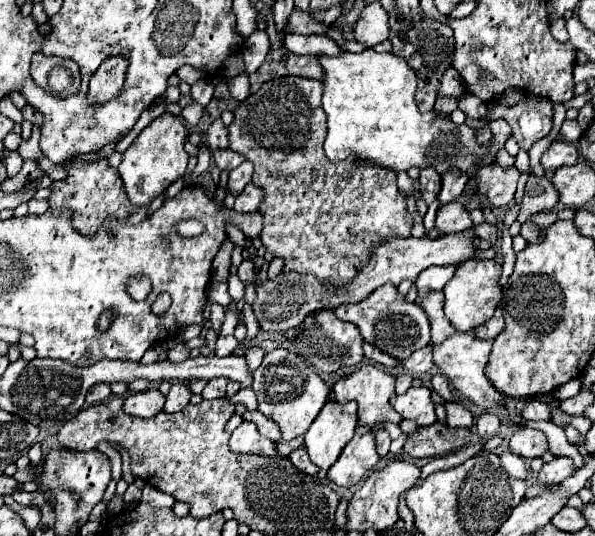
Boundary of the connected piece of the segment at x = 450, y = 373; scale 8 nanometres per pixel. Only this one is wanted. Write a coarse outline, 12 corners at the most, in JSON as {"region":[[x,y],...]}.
{"region":[[470,331],[432,345],[434,363],[478,407],[522,415],[528,397],[506,397],[486,377],[492,341]]}

